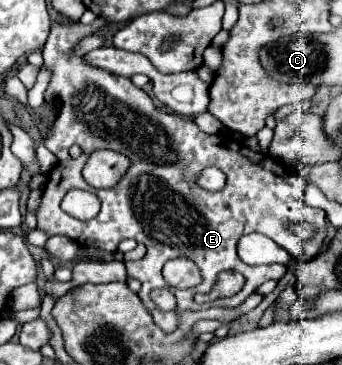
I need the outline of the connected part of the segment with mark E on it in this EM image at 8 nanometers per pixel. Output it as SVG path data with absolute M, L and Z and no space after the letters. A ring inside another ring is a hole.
M98 17L90 26L54 24L42 50L44 66L52 70L46 100L56 100L60 110L52 124L52 134L44 140L44 146L58 158L58 166L50 172L44 186L42 204L38 210L38 228L46 230L48 236L62 234L76 240L80 246L94 246L106 252L116 250L118 242L126 238L134 238L136 242L146 244L146 256L138 262L126 262L126 274L128 278L142 282L142 290L138 292L140 300L146 304L156 324L162 330L170 332L178 326L176 312L160 310L150 298L152 290L166 288L160 270L168 262L168 258L192 258L204 278L204 282L192 290L170 288L170 292L178 300L178 310L200 310L213 306L235 308L252 292L256 292L260 284L272 278L280 278L274 276L276 266L244 264L236 254L238 238L250 232L262 232L278 246L288 250L296 260L312 260L326 236L326 212L320 208L310 208L304 202L306 182L296 170L290 170L286 166L282 168L282 164L268 154L248 150L242 142L236 142L228 134L210 136L200 132L188 118L160 112L152 104L150 96L144 90L136 88L130 78L84 66L80 56L70 56L70 48L78 40L96 32L105 24ZM72 144L78 144L84 150L84 154L76 160L68 156L68 148ZM92 150L116 150L132 160L128 174L116 188L92 190L84 182L82 168L86 166ZM206 166L216 166L226 174L224 192L206 192L194 184L196 176ZM74 188L94 192L100 198L102 210L98 212L98 216L94 216L92 220L78 220L60 208L66 192ZM298 222L314 224L316 234L310 240L298 238L290 230L290 226ZM222 270L236 270L246 278L242 292L230 298L216 299L208 306L206 303L201 306L196 304L194 296L210 292L216 284L216 276Z

